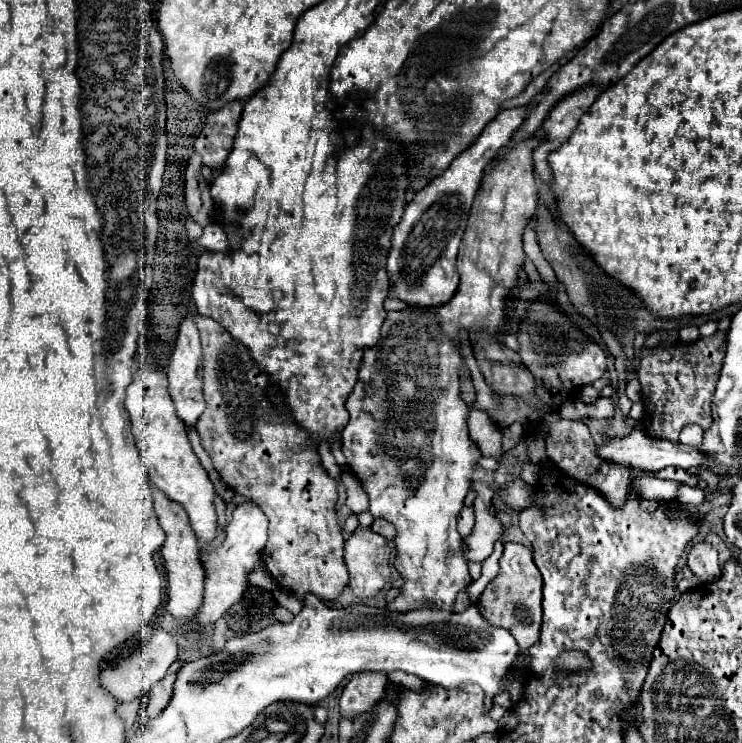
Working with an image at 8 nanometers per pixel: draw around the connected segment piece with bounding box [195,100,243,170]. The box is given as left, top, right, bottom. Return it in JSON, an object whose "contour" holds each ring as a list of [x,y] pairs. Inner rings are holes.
{"contour":[[[235,100],[221,110],[211,112],[201,136],[195,140],[195,150],[203,156],[203,164],[207,164],[211,170],[219,170],[227,160],[237,134],[241,110],[243,104]]]}

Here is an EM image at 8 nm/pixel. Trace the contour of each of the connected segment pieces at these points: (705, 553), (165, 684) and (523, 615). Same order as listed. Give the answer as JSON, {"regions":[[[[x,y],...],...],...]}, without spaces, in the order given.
{"regions":[[[[701,542],[701,544],[695,544],[691,550],[689,550],[689,556],[687,556],[687,566],[691,568],[691,572],[695,576],[699,576],[703,582],[713,582],[715,578],[719,578],[721,574],[721,568],[719,568],[719,560],[717,560],[717,550],[707,544],[707,542]]],[[[167,674],[163,680],[159,680],[151,688],[151,692],[149,692],[149,706],[147,706],[149,718],[157,718],[167,708],[167,702],[171,700],[171,694],[173,694],[175,678],[177,678],[175,674]]],[[[503,542],[503,554],[499,558],[499,574],[487,584],[477,600],[481,616],[499,626],[511,630],[521,650],[531,648],[539,640],[541,630],[541,572],[535,568],[533,552],[517,542]]]]}

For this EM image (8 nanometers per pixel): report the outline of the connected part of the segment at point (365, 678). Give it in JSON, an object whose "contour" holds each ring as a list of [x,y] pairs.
{"contour":[[[379,672],[353,674],[347,686],[343,688],[343,696],[339,700],[341,716],[355,718],[355,714],[373,710],[375,702],[383,698],[387,684],[389,684],[387,674],[379,674]]]}

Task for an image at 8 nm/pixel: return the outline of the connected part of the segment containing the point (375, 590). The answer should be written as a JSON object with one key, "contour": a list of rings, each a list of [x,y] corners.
{"contour":[[[357,528],[345,542],[345,564],[351,574],[349,586],[357,598],[377,596],[391,580],[391,552],[393,544],[387,538],[375,534],[371,528]]]}

